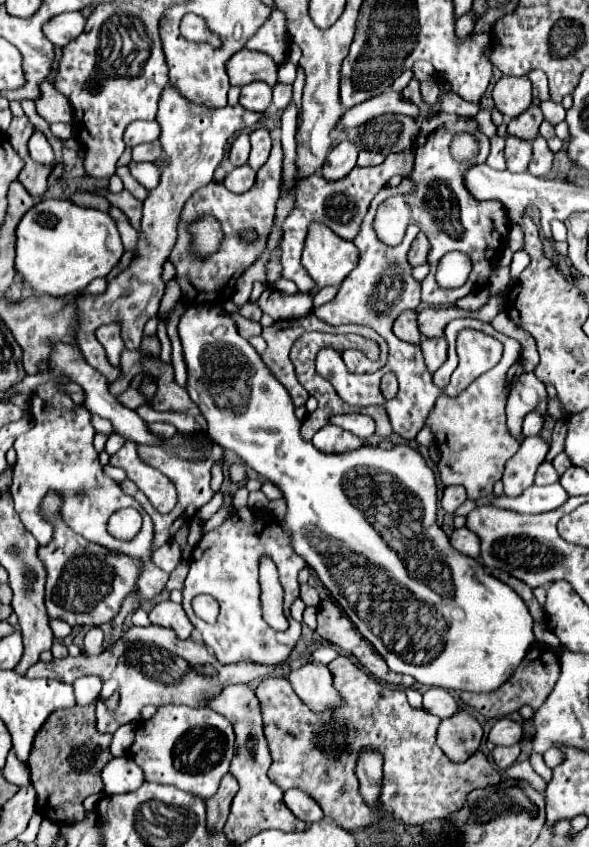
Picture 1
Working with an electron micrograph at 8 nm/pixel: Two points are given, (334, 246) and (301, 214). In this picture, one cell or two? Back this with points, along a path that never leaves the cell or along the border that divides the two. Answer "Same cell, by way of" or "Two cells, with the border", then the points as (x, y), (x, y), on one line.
Two cells, with the border (302, 253), (304, 241), (308, 234), (308, 227), (316, 221), (330, 226), (330, 229), (333, 229), (337, 236), (353, 241)

